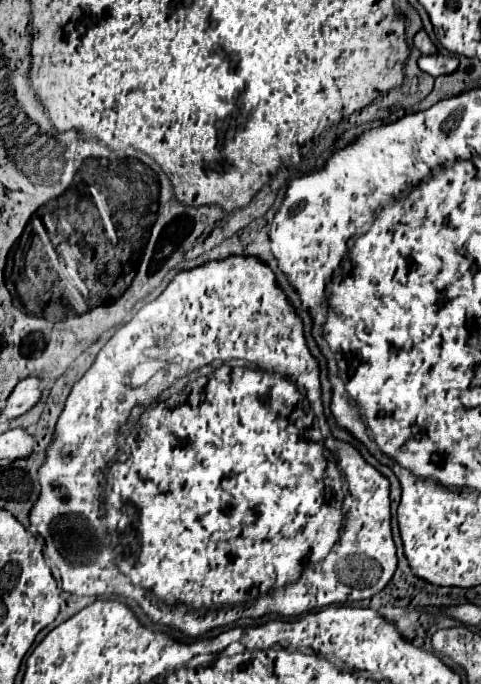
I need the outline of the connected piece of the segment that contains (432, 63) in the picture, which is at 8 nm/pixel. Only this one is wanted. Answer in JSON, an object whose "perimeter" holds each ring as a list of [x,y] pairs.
{"perimeter":[[[422,55],[418,59],[418,65],[428,75],[440,77],[440,75],[454,73],[458,69],[458,59],[456,57],[446,57],[446,55]]]}

